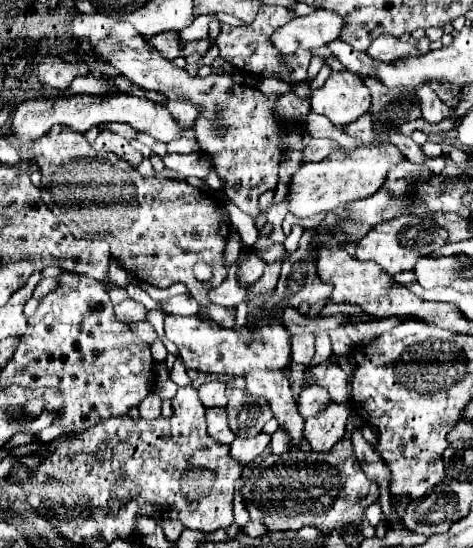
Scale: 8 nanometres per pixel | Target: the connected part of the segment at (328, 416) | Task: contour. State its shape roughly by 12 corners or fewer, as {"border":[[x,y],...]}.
{"border":[[327,405],[305,421],[313,451],[329,451],[345,433],[349,407]]}

